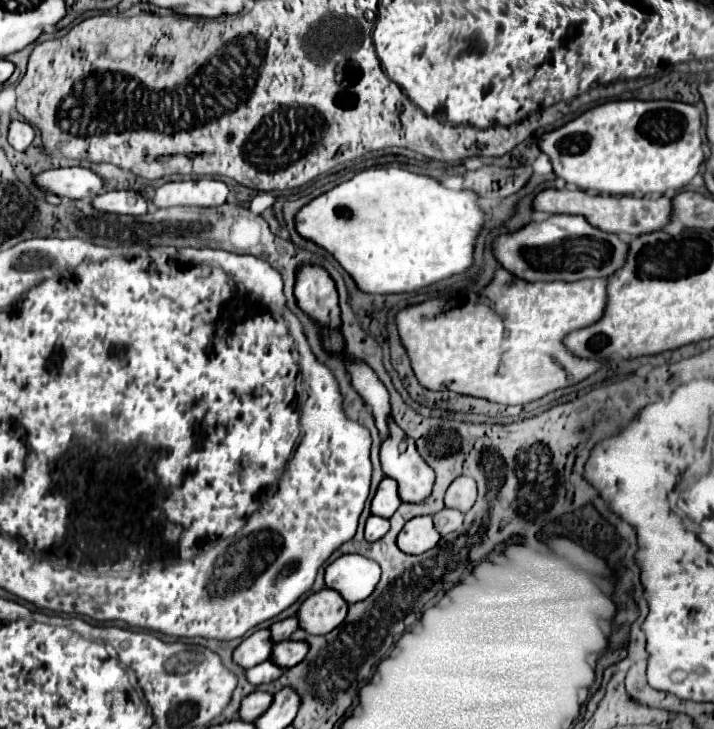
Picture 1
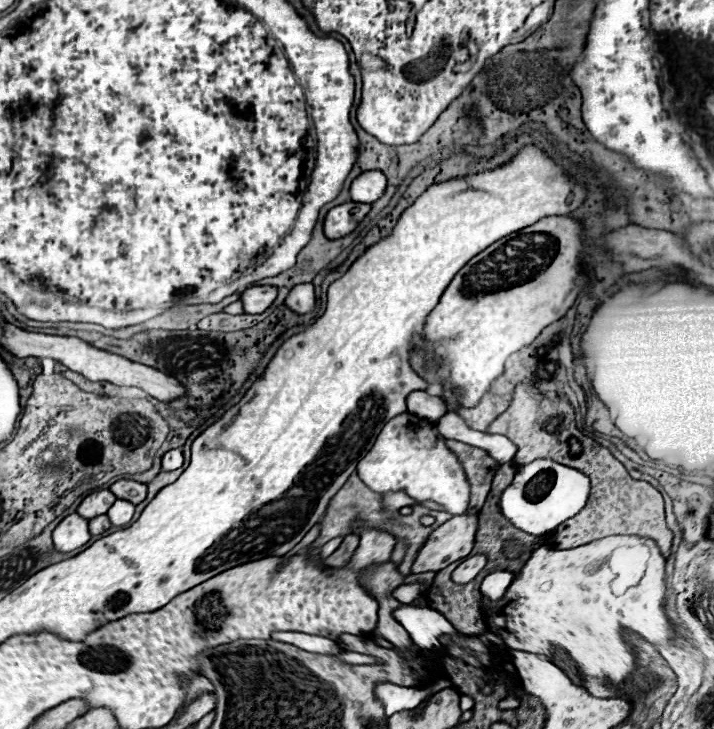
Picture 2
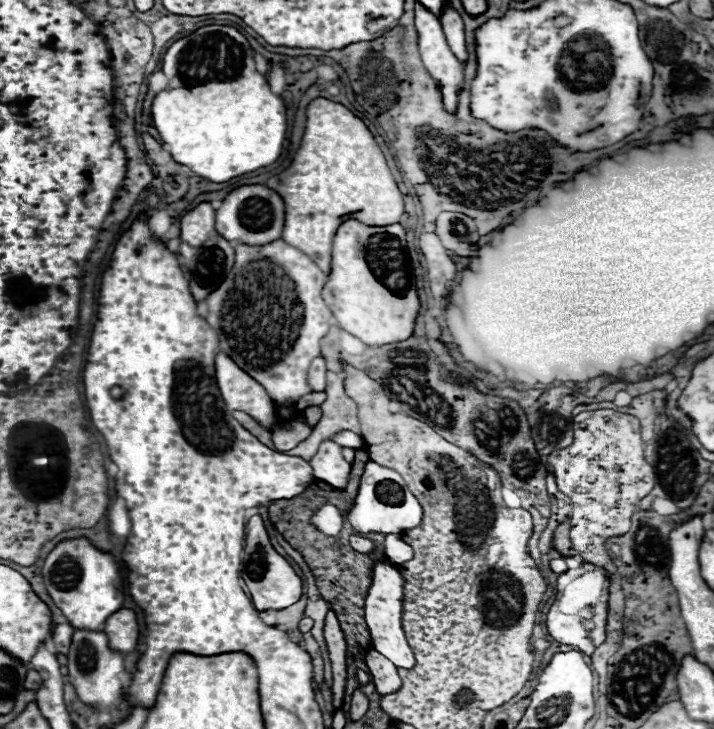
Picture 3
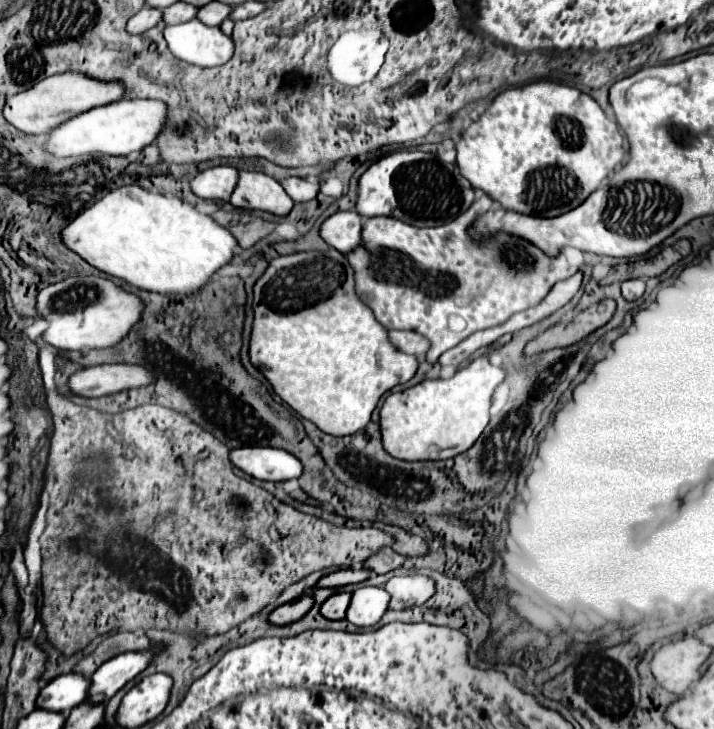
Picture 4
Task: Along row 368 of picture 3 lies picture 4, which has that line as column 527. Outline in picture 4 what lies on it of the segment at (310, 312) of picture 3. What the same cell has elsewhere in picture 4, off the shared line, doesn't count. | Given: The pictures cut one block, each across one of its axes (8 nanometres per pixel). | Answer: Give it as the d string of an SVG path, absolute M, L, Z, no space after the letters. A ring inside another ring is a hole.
M476 190L474 194L476 200L468 212L438 228L418 228L390 216L366 218L362 224L360 248L346 254L348 262L354 268L356 294L360 300L374 312L376 320L386 330L414 330L426 336L432 344L426 354L428 362L436 362L440 354L466 340L470 334L504 324L512 314L536 306L556 282L566 280L578 272L576 266L568 264L564 254L548 258L530 242L510 234L496 234L484 244L474 242L468 236L468 224L488 208L494 208L494 200L488 194L482 190Z

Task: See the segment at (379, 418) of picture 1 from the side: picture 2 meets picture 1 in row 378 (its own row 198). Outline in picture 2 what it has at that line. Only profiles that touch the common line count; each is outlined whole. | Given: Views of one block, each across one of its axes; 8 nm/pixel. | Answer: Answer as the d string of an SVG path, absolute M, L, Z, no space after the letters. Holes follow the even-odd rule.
M378 170L364 172L356 178L356 182L352 182L352 202L372 204L384 196L386 186L388 186L388 180L384 178L382 172Z

